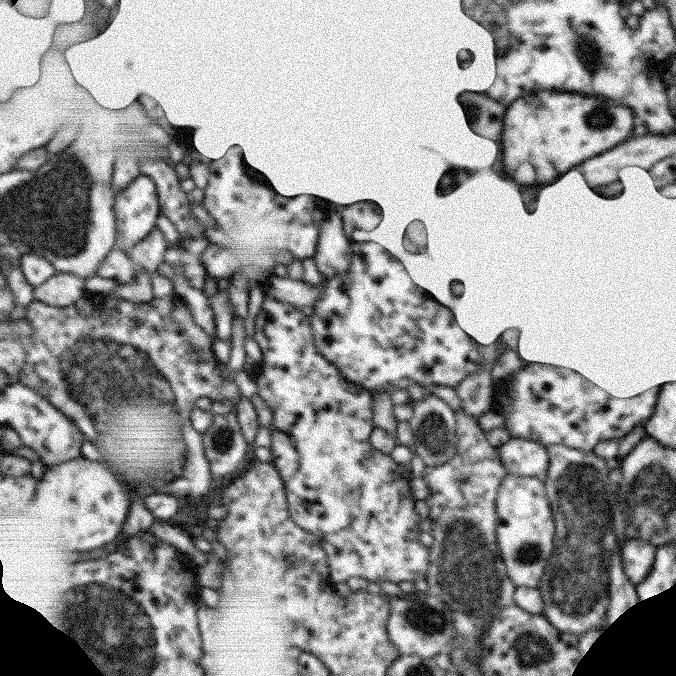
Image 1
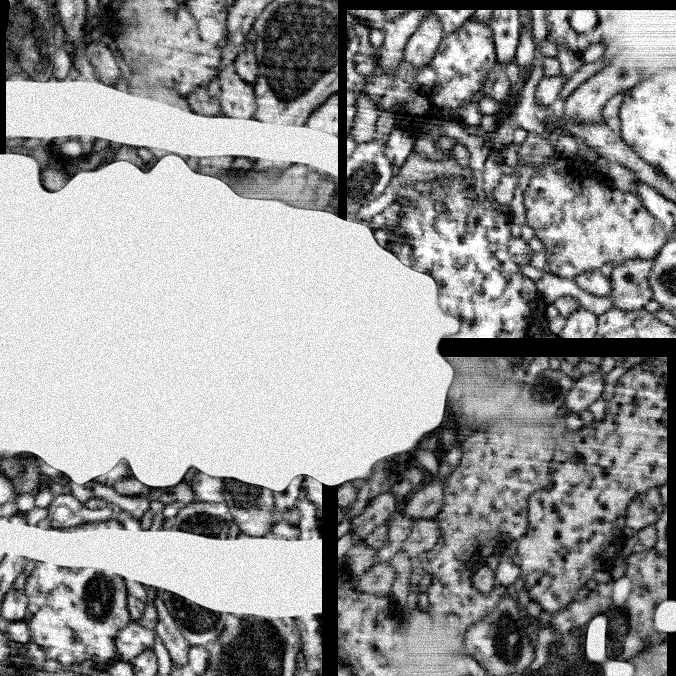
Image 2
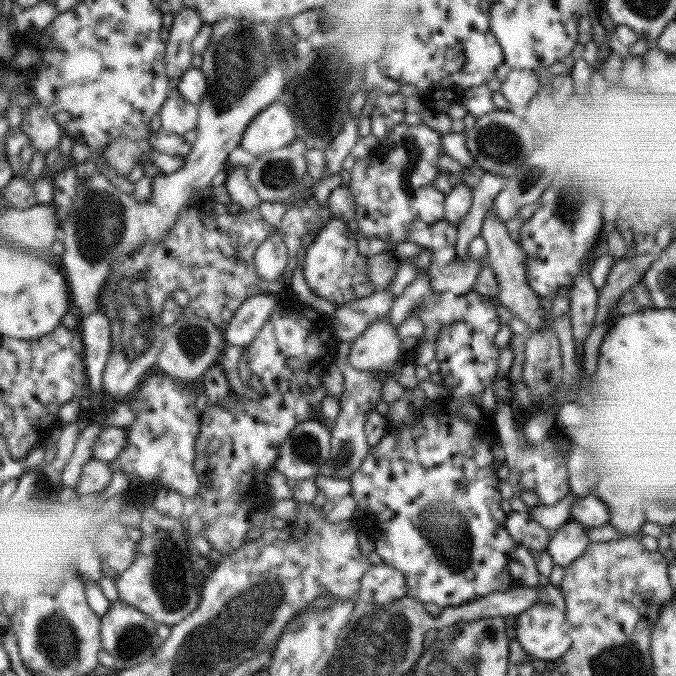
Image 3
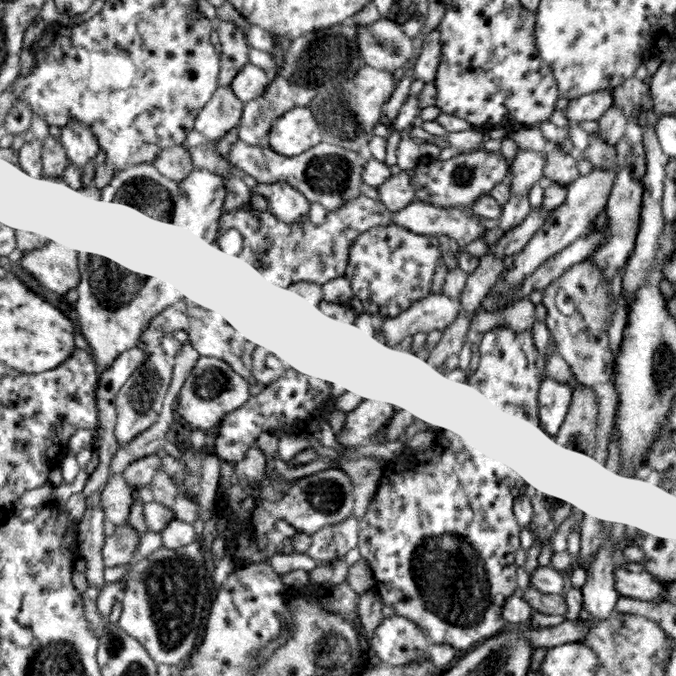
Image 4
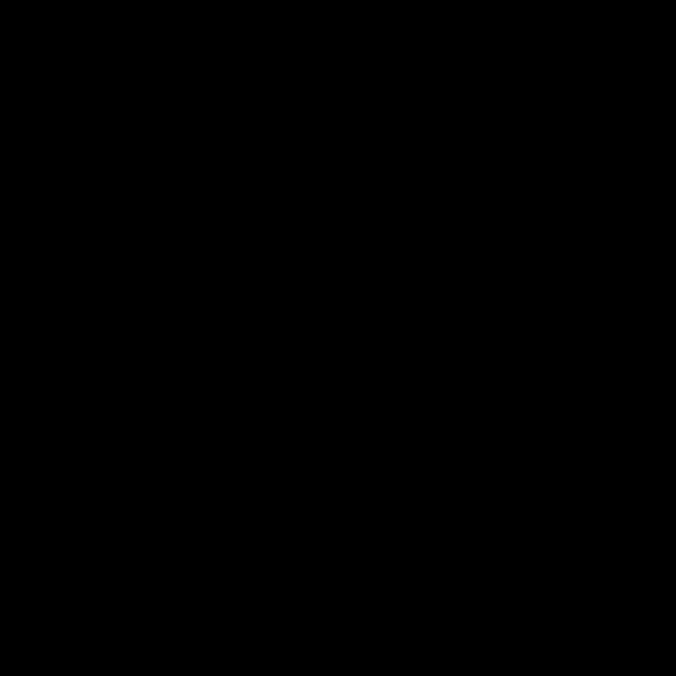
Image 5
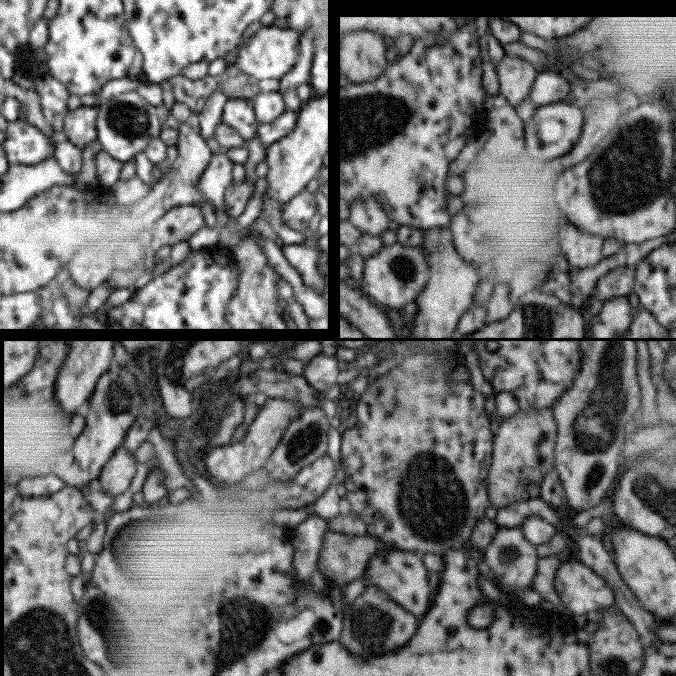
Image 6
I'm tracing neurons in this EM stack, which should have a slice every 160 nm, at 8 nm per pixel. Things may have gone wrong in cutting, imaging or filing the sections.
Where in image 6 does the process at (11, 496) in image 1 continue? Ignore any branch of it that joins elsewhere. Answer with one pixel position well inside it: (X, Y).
(395, 277)

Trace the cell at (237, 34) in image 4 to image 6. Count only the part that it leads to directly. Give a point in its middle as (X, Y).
(516, 76)

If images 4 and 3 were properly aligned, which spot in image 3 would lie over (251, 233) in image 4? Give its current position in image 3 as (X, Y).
(209, 241)

